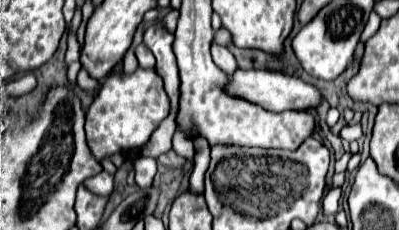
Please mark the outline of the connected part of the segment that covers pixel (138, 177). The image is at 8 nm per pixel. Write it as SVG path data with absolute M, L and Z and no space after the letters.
M137 157L135 159L135 181L141 189L151 187L155 173L157 173L157 161L153 157Z

